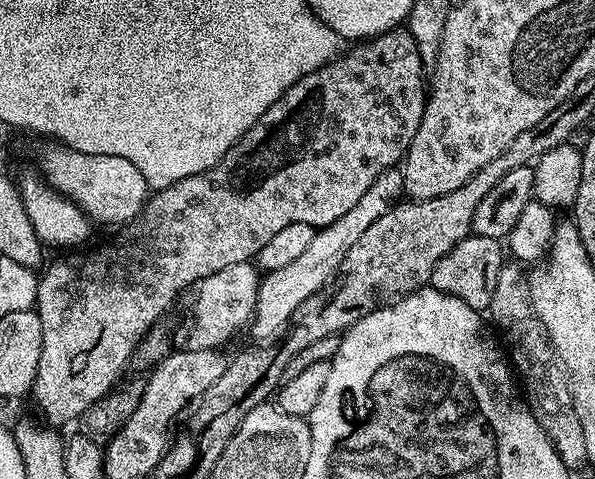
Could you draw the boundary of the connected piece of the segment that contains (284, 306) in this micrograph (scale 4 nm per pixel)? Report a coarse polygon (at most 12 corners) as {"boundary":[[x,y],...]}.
{"boundary":[[385,170],[357,206],[259,282],[249,325],[278,337],[305,298],[334,281],[353,242],[403,195]]}

